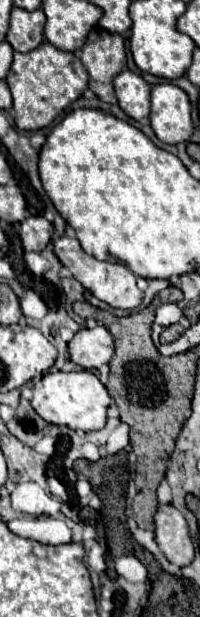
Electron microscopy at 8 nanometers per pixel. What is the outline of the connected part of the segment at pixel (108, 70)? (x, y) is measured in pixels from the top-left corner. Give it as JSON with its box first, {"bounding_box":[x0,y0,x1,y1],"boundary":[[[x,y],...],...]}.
{"bounding_box":[79,27,125,103],"boundary":[[[95,27],[85,47],[79,53],[87,73],[89,73],[89,89],[105,103],[117,103],[113,91],[115,75],[125,67],[125,43],[117,33],[109,33],[101,27]]]}

